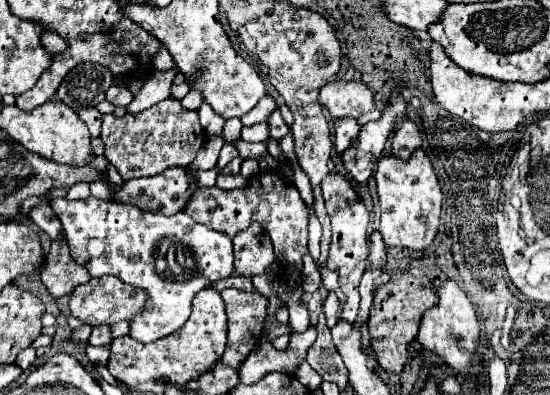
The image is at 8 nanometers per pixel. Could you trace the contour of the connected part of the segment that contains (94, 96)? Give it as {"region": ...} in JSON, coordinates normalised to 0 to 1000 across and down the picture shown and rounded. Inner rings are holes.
{"region":[[[155,162],[129,177],[107,228],[104,248],[133,278],[169,273],[191,253],[195,223],[205,213],[205,187],[180,162]]]}

